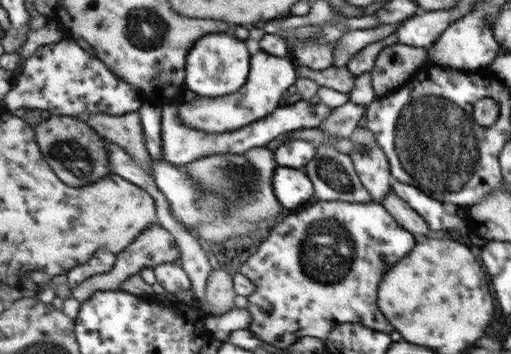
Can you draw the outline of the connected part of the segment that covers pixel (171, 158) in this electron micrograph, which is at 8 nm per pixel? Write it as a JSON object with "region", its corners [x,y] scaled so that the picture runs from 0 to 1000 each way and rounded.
{"region":[[[587,280],[571,294],[546,299],[528,322],[515,328],[501,345],[476,356],[472,364],[434,379],[403,379],[352,345],[346,333],[346,302],[319,288],[315,294],[315,427],[319,452],[341,466],[360,469],[364,460],[384,455],[386,446],[411,441],[413,435],[474,435],[487,418],[517,415],[523,401],[540,390],[544,379],[595,362],[620,362],[646,319],[648,305],[644,299],[626,291],[614,297]]]}

